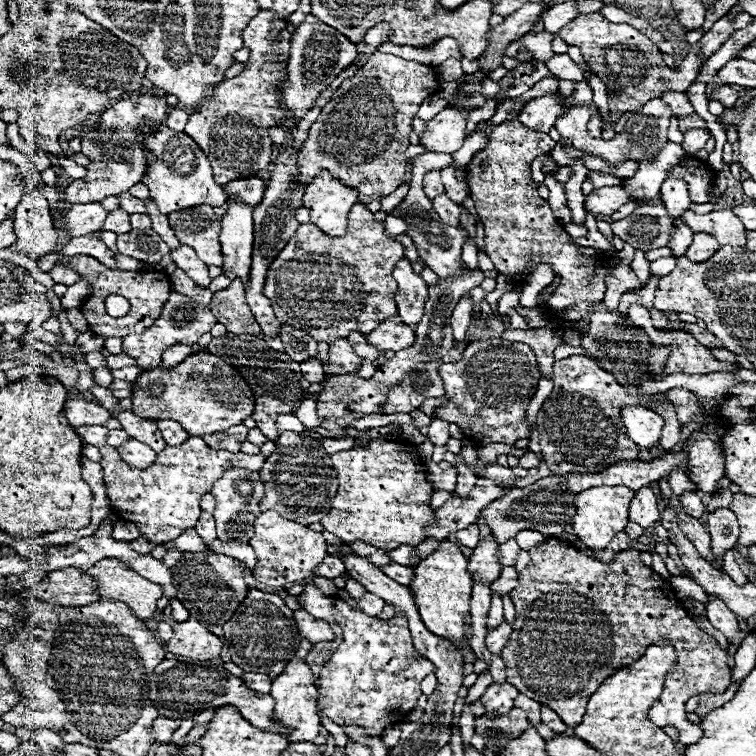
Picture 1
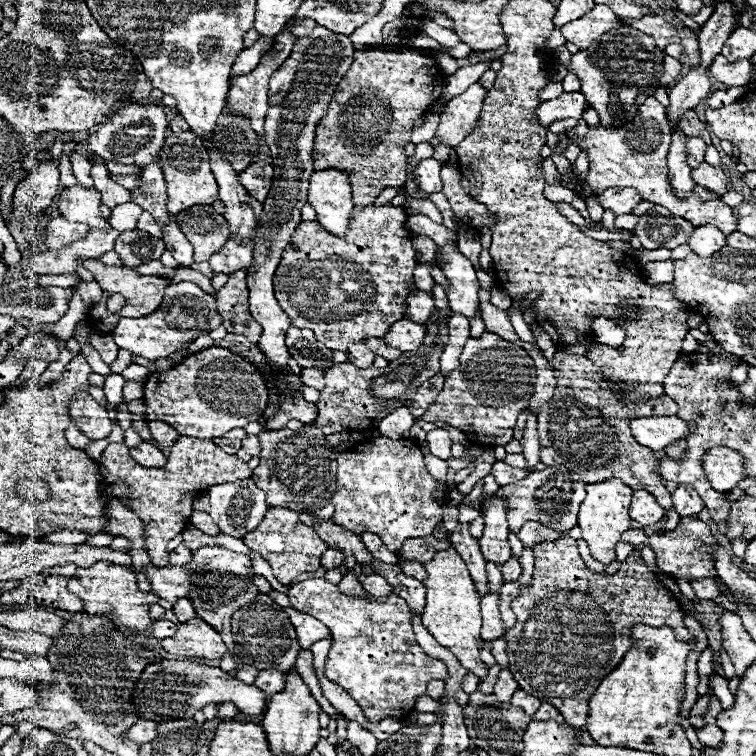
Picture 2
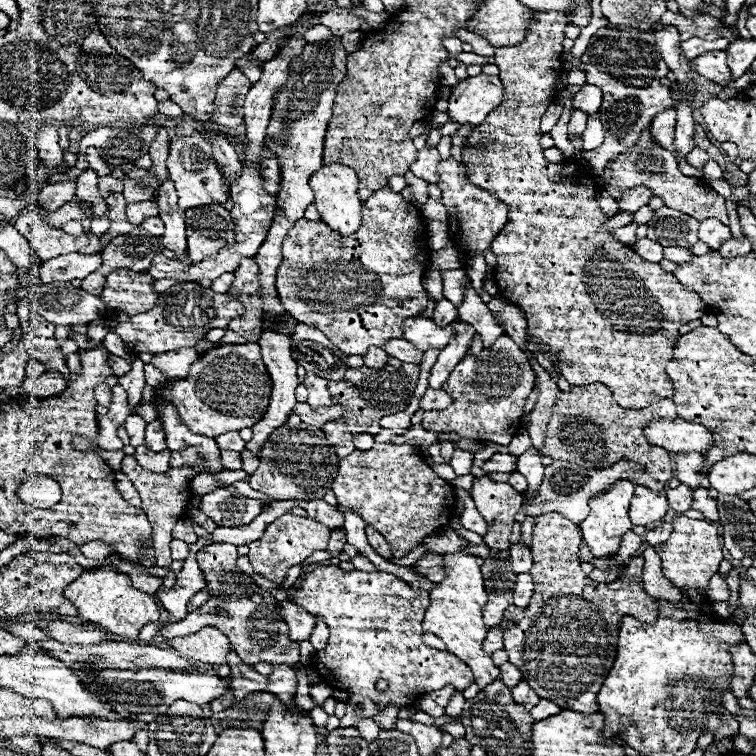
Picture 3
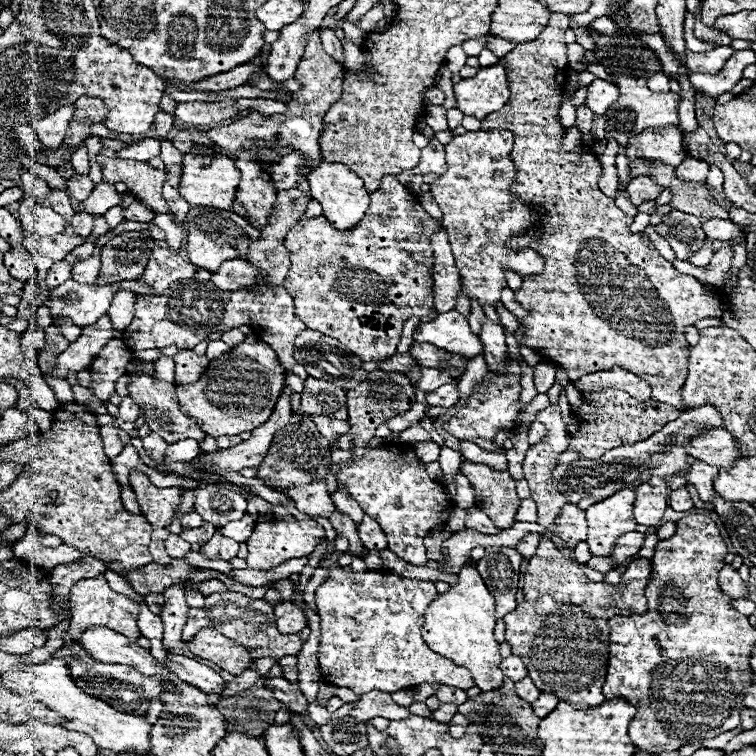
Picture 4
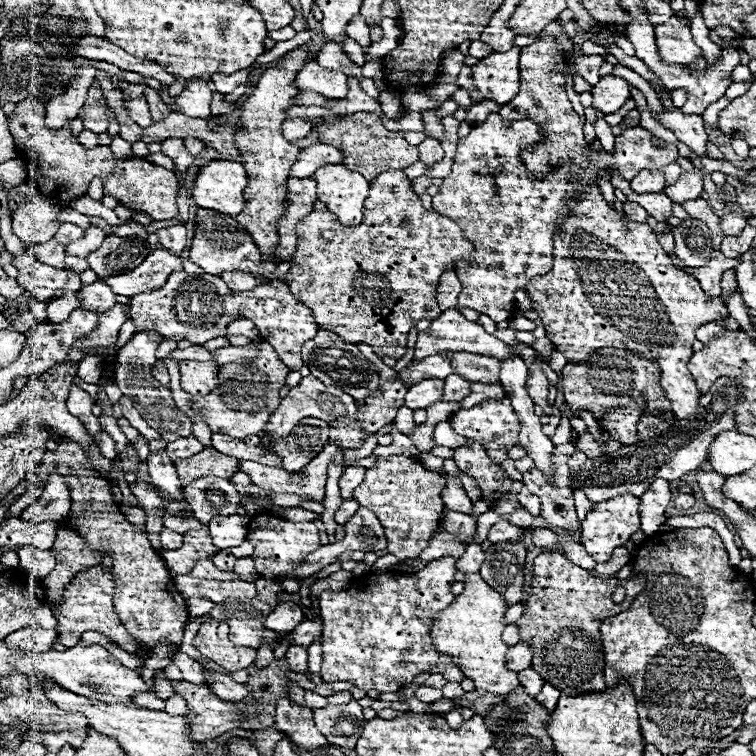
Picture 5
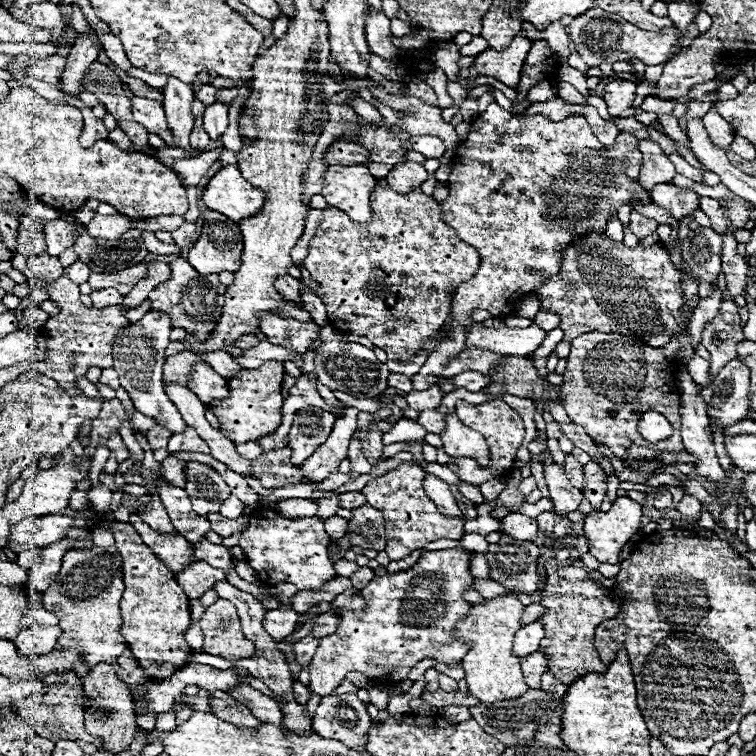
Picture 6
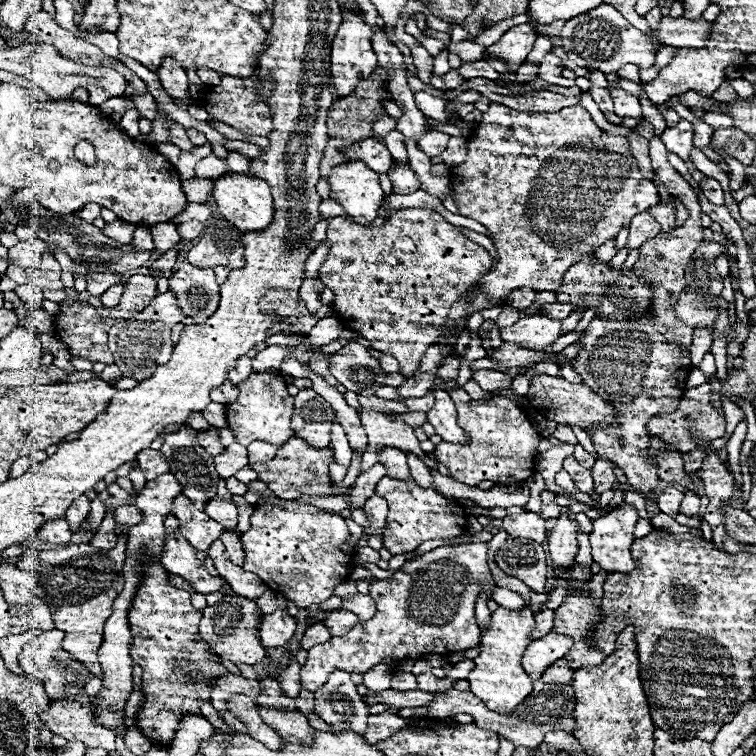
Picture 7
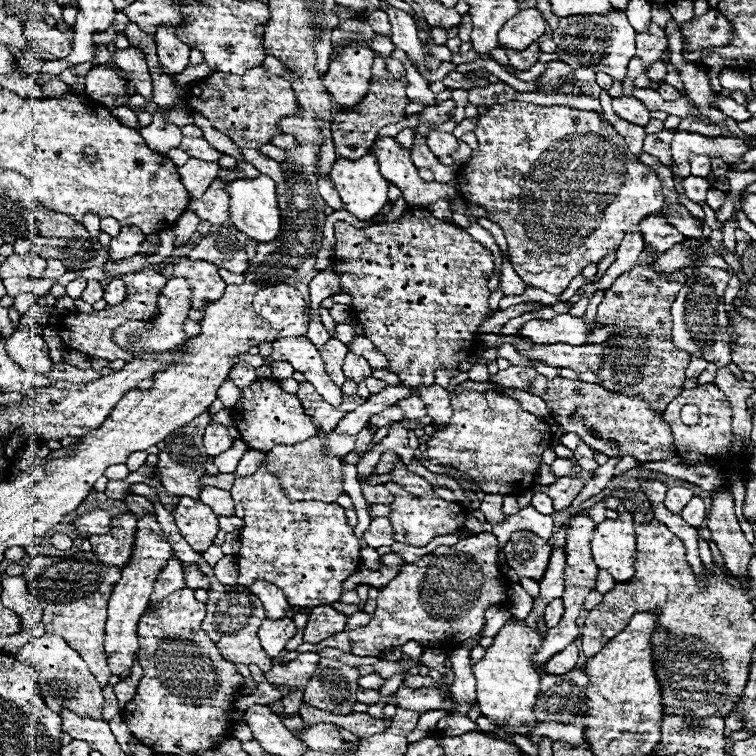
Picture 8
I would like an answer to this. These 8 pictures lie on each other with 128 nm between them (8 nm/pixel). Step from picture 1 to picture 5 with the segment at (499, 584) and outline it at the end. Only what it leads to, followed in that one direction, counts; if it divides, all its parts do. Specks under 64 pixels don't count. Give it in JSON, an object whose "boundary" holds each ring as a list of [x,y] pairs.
{"boundary":[[[534,528],[532,544],[540,546],[540,548],[546,548],[546,550],[552,550],[558,544],[558,536],[554,532],[550,532],[548,528]]]}

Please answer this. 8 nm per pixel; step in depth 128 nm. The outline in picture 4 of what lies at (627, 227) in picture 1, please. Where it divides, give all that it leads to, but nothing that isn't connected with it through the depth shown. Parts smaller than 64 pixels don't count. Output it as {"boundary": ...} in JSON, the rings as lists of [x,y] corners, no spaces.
{"boundary":[[[670,210],[666,218],[656,226],[656,232],[668,240],[676,258],[688,260],[690,254],[700,250],[706,242],[706,234],[702,232],[702,224],[696,216],[684,214],[678,210]]]}

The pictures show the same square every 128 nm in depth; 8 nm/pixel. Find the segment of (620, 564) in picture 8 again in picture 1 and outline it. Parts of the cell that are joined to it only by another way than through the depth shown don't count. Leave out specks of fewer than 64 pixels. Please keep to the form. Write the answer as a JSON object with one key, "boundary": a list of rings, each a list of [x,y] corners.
{"boundary":[[[594,486],[580,492],[574,500],[576,514],[572,516],[570,524],[576,536],[592,550],[604,550],[612,536],[622,532],[628,524],[628,506],[632,500],[632,490],[626,486]]]}

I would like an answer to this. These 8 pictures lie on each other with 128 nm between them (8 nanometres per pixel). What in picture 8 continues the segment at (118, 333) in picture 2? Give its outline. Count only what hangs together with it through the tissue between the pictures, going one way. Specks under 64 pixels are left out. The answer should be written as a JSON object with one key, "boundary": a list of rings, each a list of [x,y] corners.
{"boundary":[[[182,258],[174,266],[174,276],[176,278],[188,278],[188,286],[192,290],[192,308],[206,308],[220,294],[224,292],[226,284],[218,276],[218,268],[212,266],[210,262],[192,262],[188,258]]]}

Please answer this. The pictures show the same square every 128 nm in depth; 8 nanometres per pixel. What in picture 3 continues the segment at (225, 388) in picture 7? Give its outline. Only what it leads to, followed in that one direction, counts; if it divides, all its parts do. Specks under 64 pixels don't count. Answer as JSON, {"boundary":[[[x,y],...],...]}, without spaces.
{"boundary":[[[194,348],[188,350],[176,350],[172,354],[160,354],[150,360],[152,366],[156,366],[160,372],[164,372],[168,378],[184,378],[188,374],[188,368],[192,362],[196,362],[200,354]]]}

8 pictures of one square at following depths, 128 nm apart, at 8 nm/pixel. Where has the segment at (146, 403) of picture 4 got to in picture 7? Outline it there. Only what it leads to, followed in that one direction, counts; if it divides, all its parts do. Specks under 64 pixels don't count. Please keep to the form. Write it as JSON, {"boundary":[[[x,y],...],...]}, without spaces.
{"boundary":[[[164,292],[158,294],[150,306],[136,314],[130,320],[118,322],[116,326],[112,326],[108,330],[108,346],[116,358],[116,366],[120,368],[124,378],[134,378],[136,382],[142,382],[144,378],[150,378],[150,374],[154,374],[156,366],[160,364],[160,360],[168,360],[172,354],[172,344],[170,344],[170,332],[172,326],[178,324],[184,318],[182,310],[176,306],[176,298],[172,292]]]}

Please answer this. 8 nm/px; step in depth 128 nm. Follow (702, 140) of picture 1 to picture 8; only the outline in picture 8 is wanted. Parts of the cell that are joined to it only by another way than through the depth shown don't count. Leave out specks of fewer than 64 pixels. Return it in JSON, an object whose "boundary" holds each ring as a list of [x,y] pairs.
{"boundary":[[[650,214],[648,218],[644,218],[644,222],[640,222],[640,228],[644,242],[656,252],[666,252],[674,244],[686,240],[686,236],[682,236],[674,226],[670,226],[662,214]]]}

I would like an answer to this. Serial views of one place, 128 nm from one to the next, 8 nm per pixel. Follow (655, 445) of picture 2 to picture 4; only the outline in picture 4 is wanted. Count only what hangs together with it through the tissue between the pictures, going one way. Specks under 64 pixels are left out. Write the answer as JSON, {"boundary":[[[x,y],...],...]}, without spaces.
{"boundary":[[[724,428],[704,430],[704,434],[698,434],[696,438],[684,442],[684,450],[688,456],[706,460],[710,466],[716,468],[728,468],[732,466],[732,462],[742,458],[736,440]]]}

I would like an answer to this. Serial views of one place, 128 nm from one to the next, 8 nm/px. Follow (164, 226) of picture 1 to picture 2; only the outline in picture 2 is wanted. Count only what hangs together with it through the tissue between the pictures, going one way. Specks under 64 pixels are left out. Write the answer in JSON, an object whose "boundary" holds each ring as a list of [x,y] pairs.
{"boundary":[[[156,158],[156,162],[152,162],[152,164],[148,164],[146,168],[142,168],[142,186],[132,192],[132,202],[136,202],[138,206],[142,206],[146,212],[150,212],[150,214],[156,218],[160,230],[164,232],[164,226],[168,224],[166,184],[164,184],[164,176],[162,176],[162,168],[160,168],[160,164],[158,164],[158,158]]]}

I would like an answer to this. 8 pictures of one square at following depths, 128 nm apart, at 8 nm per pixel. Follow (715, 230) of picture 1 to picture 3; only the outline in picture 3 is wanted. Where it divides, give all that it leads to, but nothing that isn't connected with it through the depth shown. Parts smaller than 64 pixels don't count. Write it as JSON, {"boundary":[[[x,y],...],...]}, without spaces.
{"boundary":[[[646,126],[642,130],[642,136],[634,144],[634,150],[628,150],[628,152],[620,154],[620,158],[610,160],[608,168],[610,168],[610,176],[608,176],[608,180],[604,184],[600,184],[600,188],[608,190],[612,196],[616,196],[622,190],[634,188],[634,186],[646,186],[648,190],[652,190],[654,196],[662,198],[668,208],[684,212],[684,214],[696,218],[698,222],[702,222],[706,218],[716,218],[716,220],[720,220],[724,224],[730,224],[728,212],[726,212],[726,200],[718,192],[708,188],[702,180],[688,178],[688,176],[680,174],[674,154],[664,150],[660,144],[652,142],[650,126]]]}

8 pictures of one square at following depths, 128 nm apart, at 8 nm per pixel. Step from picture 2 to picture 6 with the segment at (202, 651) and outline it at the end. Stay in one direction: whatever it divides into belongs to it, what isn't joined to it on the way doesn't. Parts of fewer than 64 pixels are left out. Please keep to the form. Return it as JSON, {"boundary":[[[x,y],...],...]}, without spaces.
{"boundary":[[[218,600],[216,604],[208,606],[204,610],[204,616],[200,618],[200,626],[204,634],[204,652],[226,660],[254,656],[254,646],[242,636],[240,618],[232,602]]]}

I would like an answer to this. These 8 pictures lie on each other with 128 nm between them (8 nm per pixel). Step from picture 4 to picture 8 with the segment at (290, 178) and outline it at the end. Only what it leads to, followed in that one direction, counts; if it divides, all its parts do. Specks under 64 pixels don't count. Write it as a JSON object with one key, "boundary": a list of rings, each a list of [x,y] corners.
{"boundary":[[[376,138],[376,142],[368,148],[368,152],[378,160],[378,168],[380,168],[380,174],[388,180],[388,182],[392,182],[392,184],[396,184],[400,190],[402,190],[402,194],[404,194],[404,198],[406,198],[406,202],[410,204],[410,206],[418,206],[418,208],[426,208],[430,202],[434,202],[434,200],[448,200],[448,198],[460,198],[460,190],[458,190],[458,184],[456,184],[455,180],[452,182],[448,182],[448,184],[438,184],[438,182],[424,182],[420,176],[418,176],[418,168],[412,162],[412,158],[410,158],[410,152],[408,150],[402,150],[396,142],[394,142],[394,138]]]}

